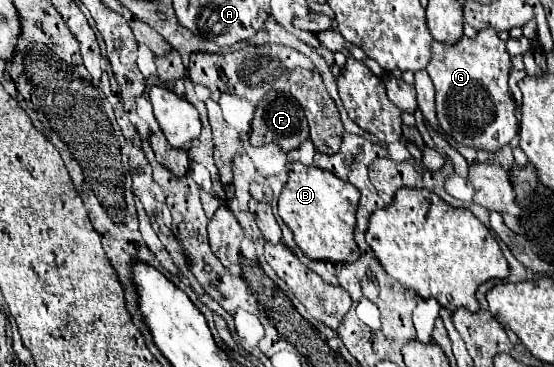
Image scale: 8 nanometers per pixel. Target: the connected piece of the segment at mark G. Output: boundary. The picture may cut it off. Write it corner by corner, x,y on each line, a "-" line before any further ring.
485,29
477,39
463,37
457,45
443,45
439,41
431,47
433,57
427,73
435,85
437,119
439,125
455,141
495,153
517,135
515,103
509,95
509,69
511,59
505,51
505,41
497,37
495,29

